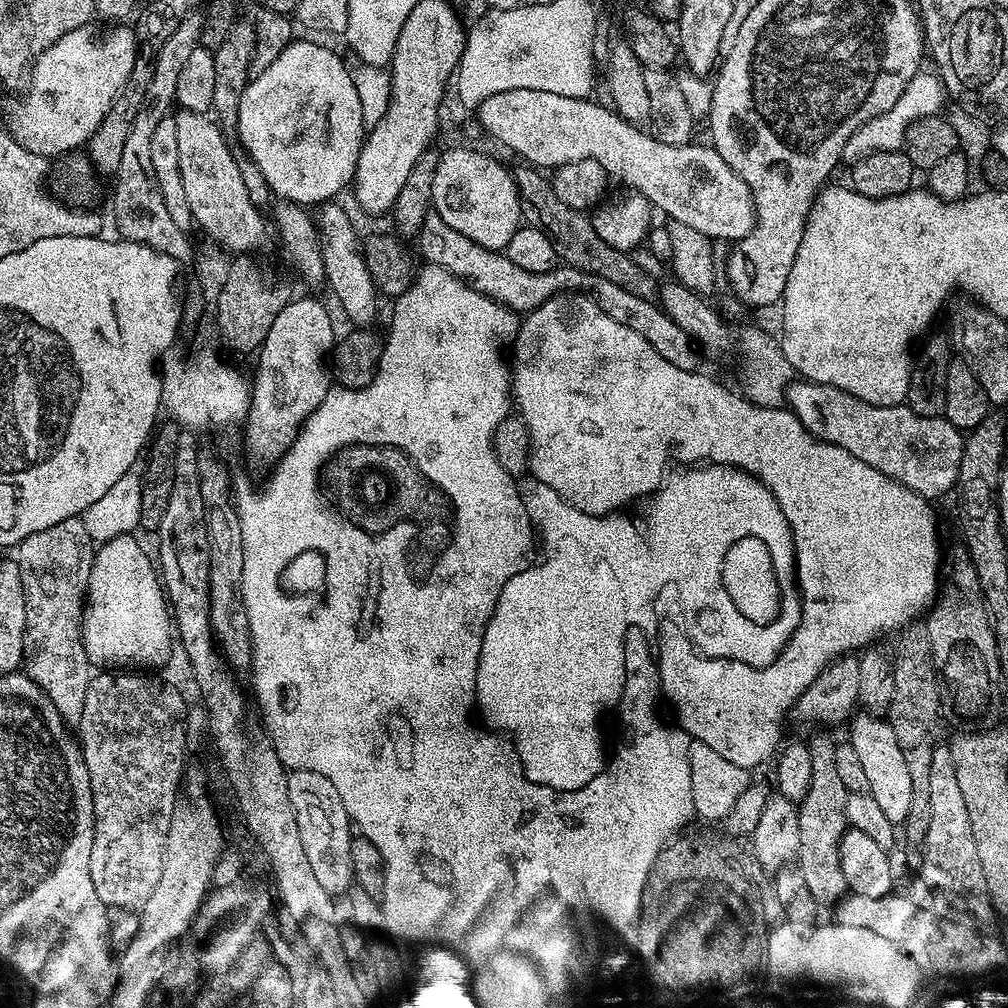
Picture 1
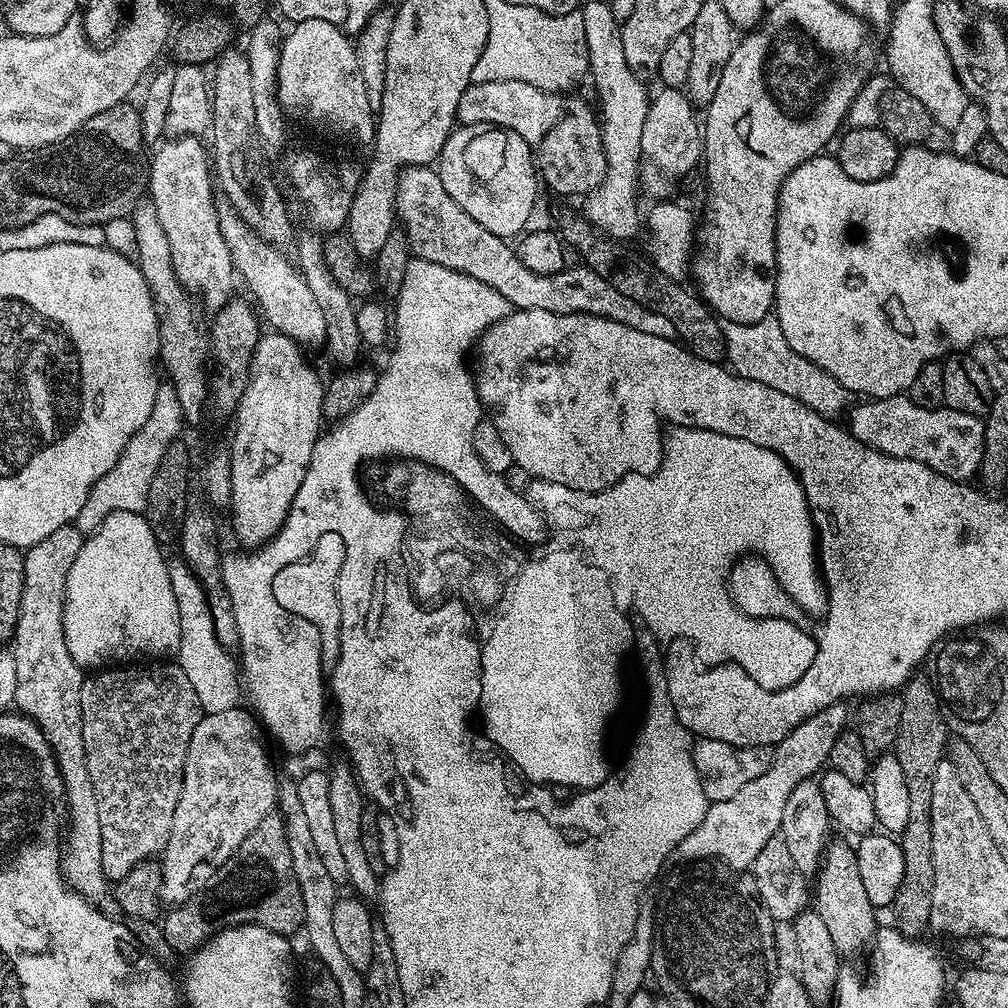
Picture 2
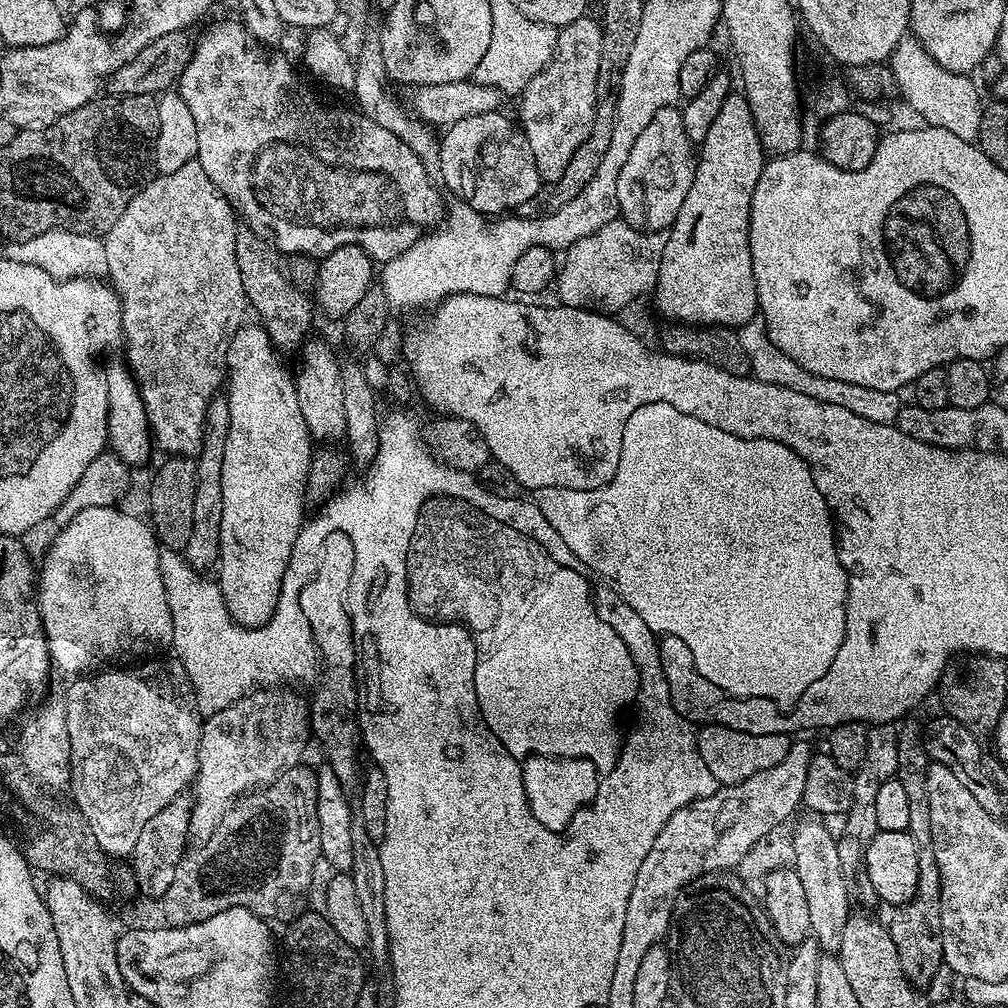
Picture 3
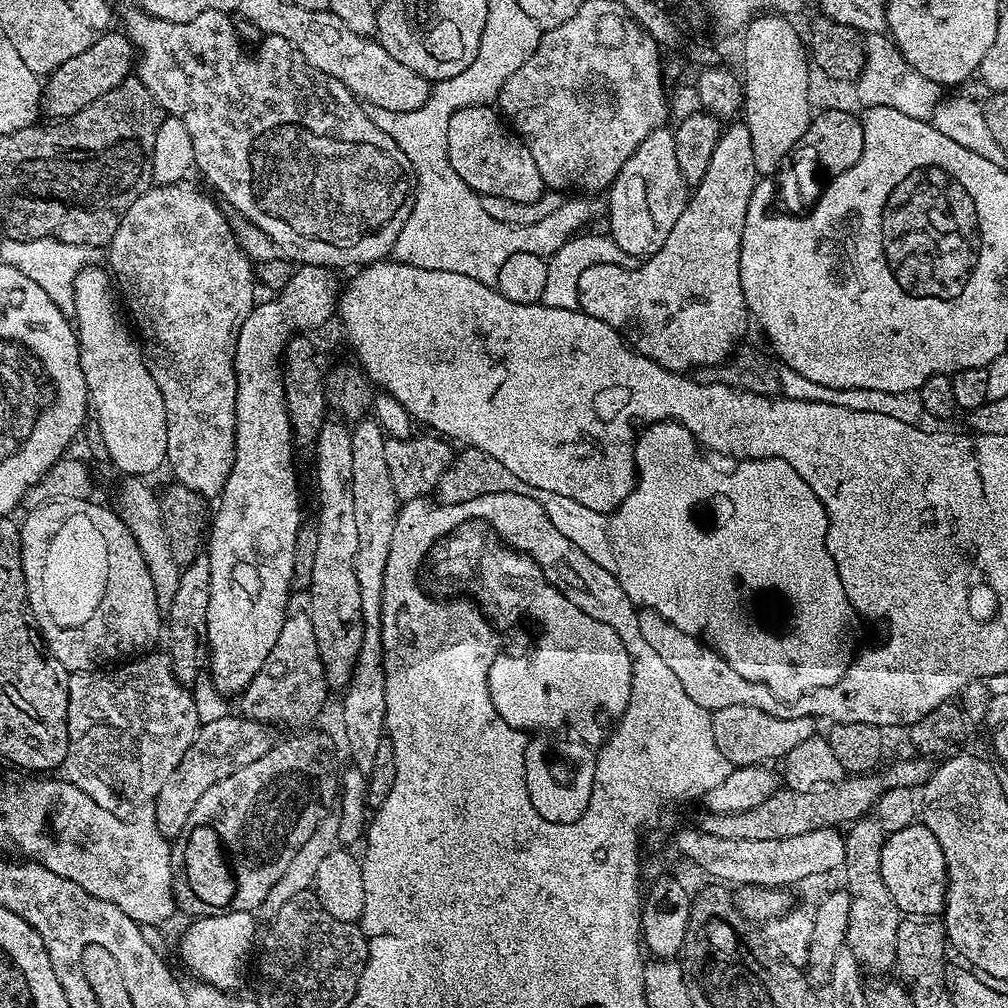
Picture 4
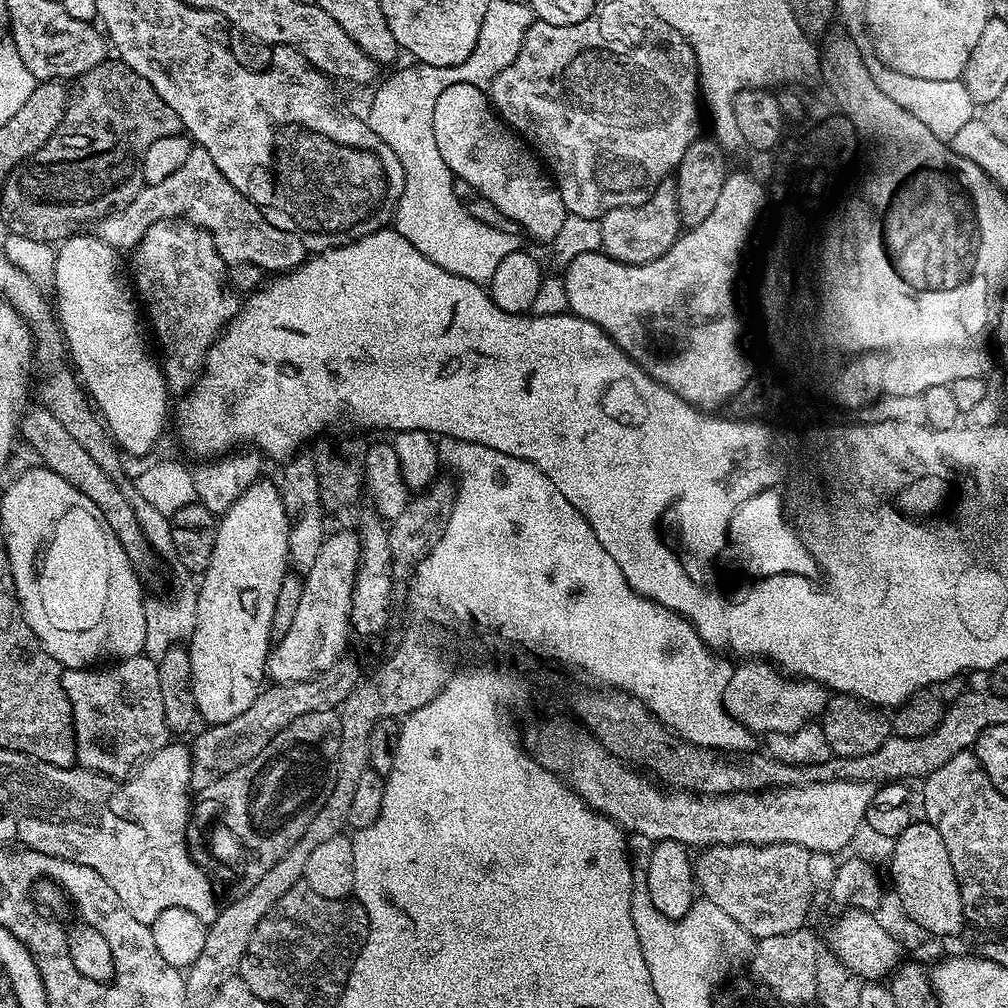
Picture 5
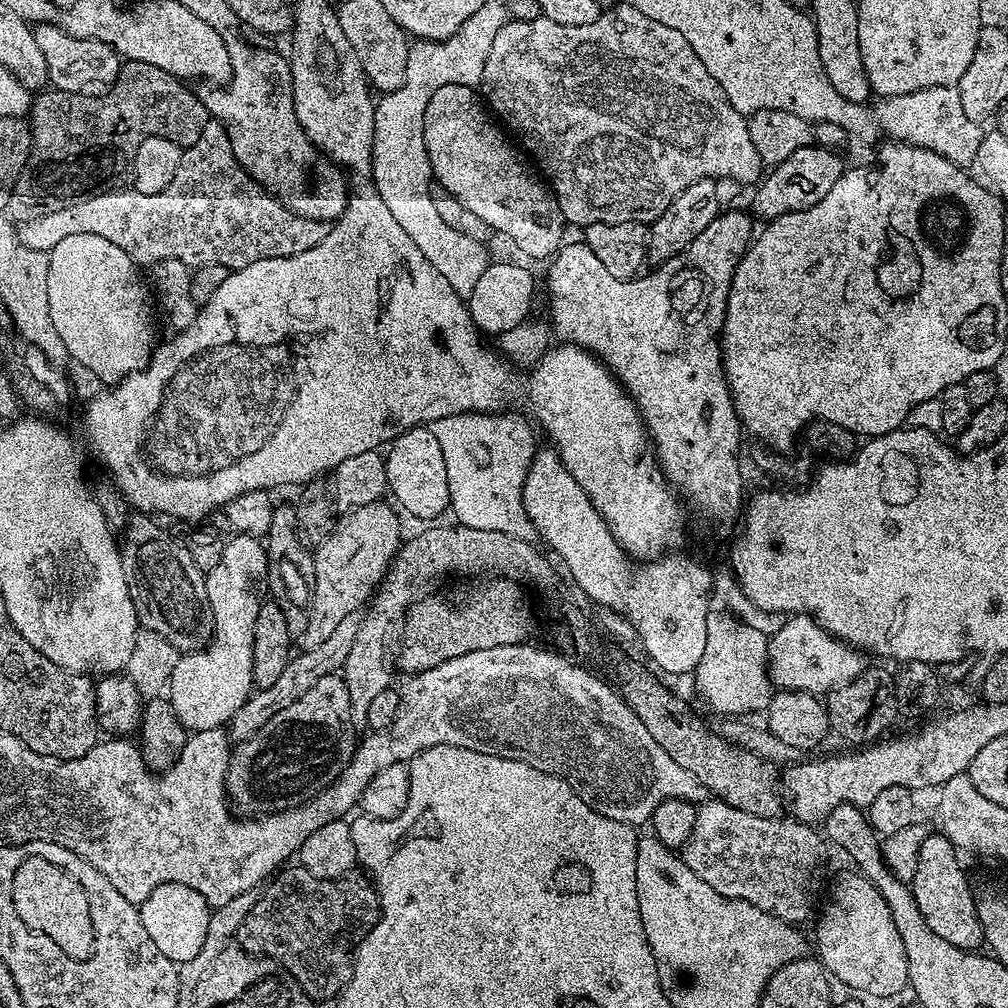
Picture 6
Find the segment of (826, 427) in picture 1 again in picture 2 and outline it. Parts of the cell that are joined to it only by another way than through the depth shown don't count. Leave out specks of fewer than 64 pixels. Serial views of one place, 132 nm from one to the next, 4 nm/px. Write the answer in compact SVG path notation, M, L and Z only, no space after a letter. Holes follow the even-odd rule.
M907 395L887 396L881 400L865 399L847 413L846 427L866 446L891 456L910 458L930 466L938 474L957 482L968 482L979 473L984 453L984 420L974 414L947 406L918 406Z

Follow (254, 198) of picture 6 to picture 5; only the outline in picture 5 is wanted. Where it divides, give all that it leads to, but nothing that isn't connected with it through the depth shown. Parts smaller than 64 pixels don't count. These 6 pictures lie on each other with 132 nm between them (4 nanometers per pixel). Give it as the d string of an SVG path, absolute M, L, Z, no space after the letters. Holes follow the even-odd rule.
M199 146L192 147L190 158L186 158L186 162L182 162L182 166L178 170L174 170L174 174L170 174L170 178L165 178L163 182L157 184L141 187L141 189L141 192L139 189L133 195L130 206L95 221L94 234L102 242L106 242L106 246L117 250L131 250L158 222L163 220L176 222L183 218L187 223L196 224L210 233L212 240L216 243L216 250L223 258L225 265L254 262L254 266L264 269L265 273L283 274L298 267L306 259L304 243L294 234L290 234L286 230L278 230L278 226L266 222L260 209L255 208L238 190L234 190L234 186L230 186L230 182L226 182L222 170L218 170L218 166L214 166L214 158L210 158L210 154L206 154L206 150L202 150Z

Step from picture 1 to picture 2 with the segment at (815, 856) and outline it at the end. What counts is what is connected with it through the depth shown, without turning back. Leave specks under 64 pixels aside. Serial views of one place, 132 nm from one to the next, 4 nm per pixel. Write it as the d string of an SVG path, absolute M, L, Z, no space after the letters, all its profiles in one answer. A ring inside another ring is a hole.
M833 839L824 849L823 860L820 861L819 871L814 876L814 911L826 922L830 929L830 938L834 938L836 951L841 954L856 952L860 947L871 945L877 931L876 924L877 909L873 908L869 896L866 894L866 885L862 883L862 877L858 875L858 858L856 849L844 840Z

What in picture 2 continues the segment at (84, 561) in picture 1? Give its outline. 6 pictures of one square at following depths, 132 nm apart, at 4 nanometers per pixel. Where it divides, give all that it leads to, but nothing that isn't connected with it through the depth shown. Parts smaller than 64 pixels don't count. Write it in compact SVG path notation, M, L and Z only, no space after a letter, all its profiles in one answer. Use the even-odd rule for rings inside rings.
M75 523L54 530L47 538L42 538L33 548L24 552L24 585L22 586L22 602L13 632L10 651L14 658L16 685L14 686L14 704L23 715L35 720L42 734L50 742L52 753L56 755L56 770L59 783L64 785L66 813L68 812L68 841L63 841L62 855L58 863L64 873L64 882L71 891L86 897L93 902L100 902L104 895L109 895L110 881L102 870L102 830L98 826L98 802L94 794L94 786L90 782L90 772L86 770L86 748L82 742L82 710L80 709L80 688L86 676L80 667L70 658L70 650L64 637L64 594L66 578L70 574L70 566L82 550L85 533L76 529Z

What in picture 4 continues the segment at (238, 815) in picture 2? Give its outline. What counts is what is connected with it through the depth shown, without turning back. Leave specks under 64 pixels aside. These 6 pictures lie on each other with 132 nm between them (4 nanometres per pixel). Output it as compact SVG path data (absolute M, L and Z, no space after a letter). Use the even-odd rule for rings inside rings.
M304 611L285 619L282 634L278 634L278 642L274 642L274 650L270 650L262 670L258 670L250 686L239 693L239 711L249 720L267 722L272 726L289 724L296 730L311 725L308 723L323 710L328 695L330 689L318 654L318 642L312 636L312 618Z

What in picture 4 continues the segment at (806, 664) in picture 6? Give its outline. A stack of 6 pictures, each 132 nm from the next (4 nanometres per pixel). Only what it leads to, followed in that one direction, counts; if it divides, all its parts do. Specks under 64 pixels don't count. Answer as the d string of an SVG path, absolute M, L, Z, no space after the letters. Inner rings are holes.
M739 704L734 708L726 708L715 719L716 740L719 741L720 750L726 759L734 766L749 768L752 764L767 765L768 760L783 761L794 746L806 742L806 738L817 735L817 721L810 716L790 718L787 714L775 716L764 708L755 708Z

